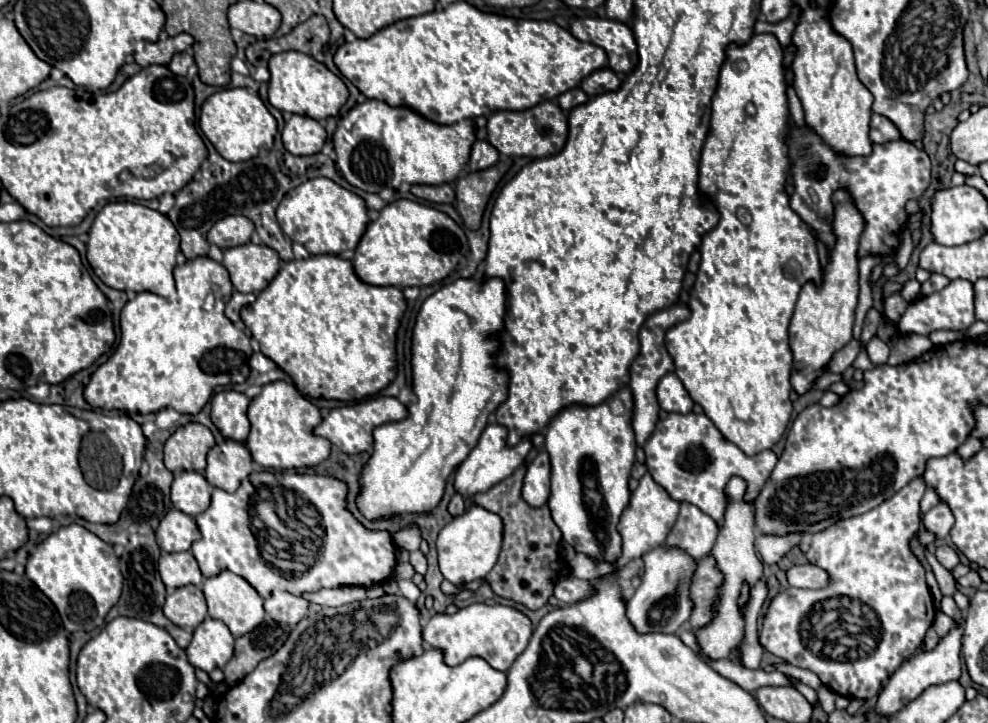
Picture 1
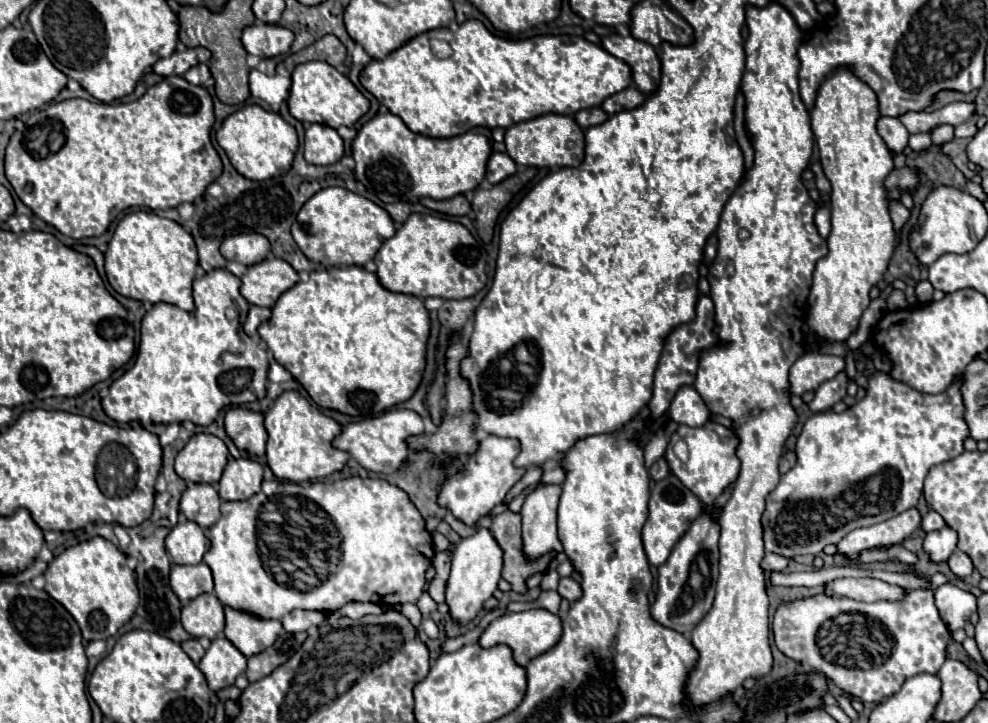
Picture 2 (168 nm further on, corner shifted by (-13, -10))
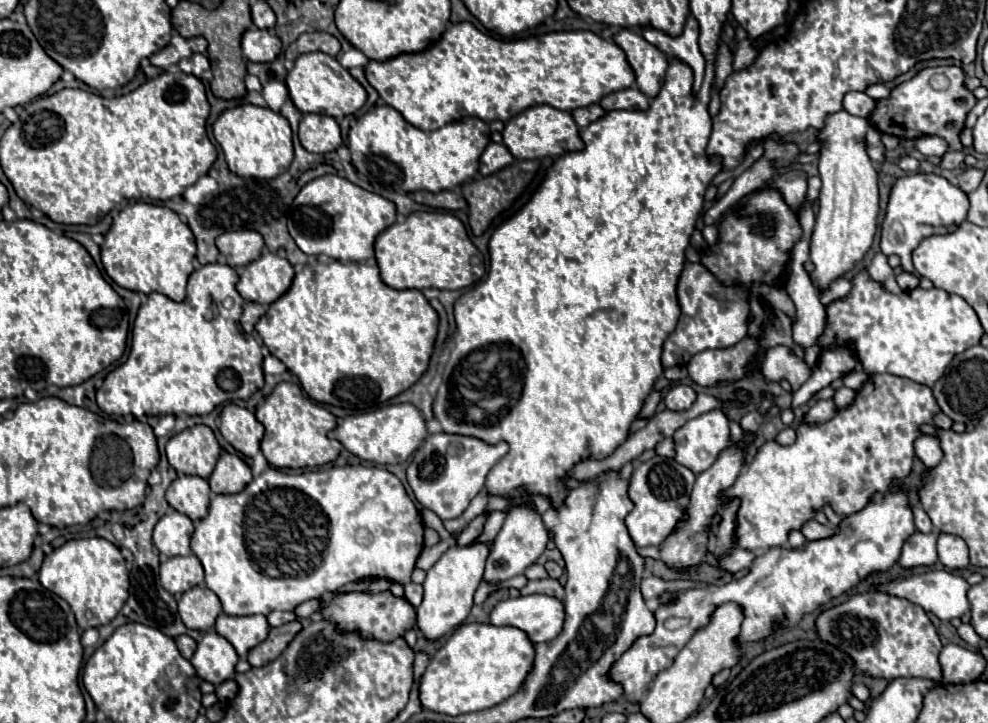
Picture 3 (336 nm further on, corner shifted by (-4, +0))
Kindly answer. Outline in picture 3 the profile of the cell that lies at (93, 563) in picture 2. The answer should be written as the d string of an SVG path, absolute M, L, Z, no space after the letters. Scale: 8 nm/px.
M105 538L69 540L61 548L55 548L43 560L39 582L71 606L81 630L109 624L129 596L129 572L125 568L125 558L119 548Z

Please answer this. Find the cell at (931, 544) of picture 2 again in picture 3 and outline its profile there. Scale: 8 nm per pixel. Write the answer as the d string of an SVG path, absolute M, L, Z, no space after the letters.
M915 532L903 546L899 564L901 568L919 568L933 566L937 562L937 534L921 534Z

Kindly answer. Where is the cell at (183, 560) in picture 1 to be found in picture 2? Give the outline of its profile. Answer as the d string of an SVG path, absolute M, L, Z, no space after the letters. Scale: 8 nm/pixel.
M204 562L196 564L196 566L174 564L172 572L170 572L169 582L174 594L180 598L180 602L188 602L204 592L214 590L212 572Z

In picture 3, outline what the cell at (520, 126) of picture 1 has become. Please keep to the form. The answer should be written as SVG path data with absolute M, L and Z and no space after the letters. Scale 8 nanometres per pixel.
M533 106L511 118L503 130L503 144L519 160L563 156L567 152L577 152L585 148L579 136L579 126L575 124L571 112L557 110L553 106Z

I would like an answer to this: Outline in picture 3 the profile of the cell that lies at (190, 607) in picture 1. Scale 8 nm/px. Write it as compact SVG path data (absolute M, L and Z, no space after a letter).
M195 586L181 596L179 614L187 628L205 632L215 624L217 616L221 614L221 602L217 594L213 594L207 586Z

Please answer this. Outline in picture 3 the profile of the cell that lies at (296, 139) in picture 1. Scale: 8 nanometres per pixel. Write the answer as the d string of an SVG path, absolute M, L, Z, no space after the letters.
M305 114L299 122L299 140L309 152L333 152L341 146L341 128L331 116Z

